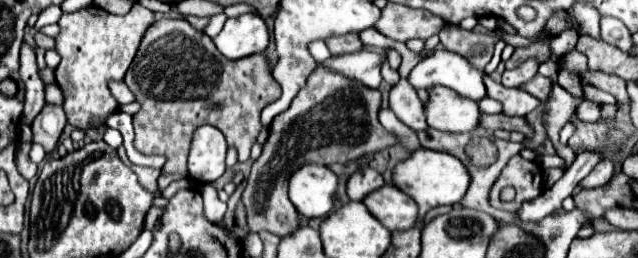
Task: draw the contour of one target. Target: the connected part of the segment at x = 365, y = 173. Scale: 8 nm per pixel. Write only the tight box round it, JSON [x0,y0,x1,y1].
[347,168,385,202]

